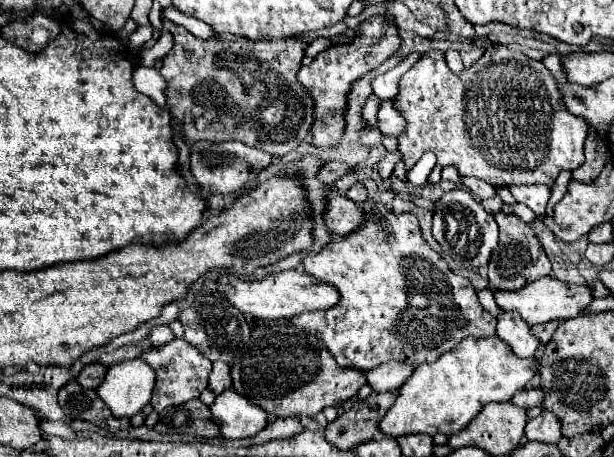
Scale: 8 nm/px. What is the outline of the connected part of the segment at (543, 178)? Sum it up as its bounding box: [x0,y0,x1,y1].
[394,46,588,188]

